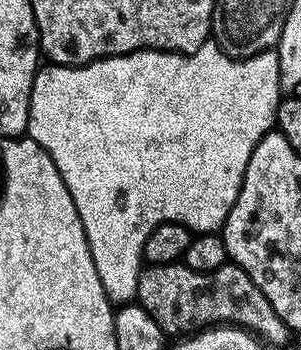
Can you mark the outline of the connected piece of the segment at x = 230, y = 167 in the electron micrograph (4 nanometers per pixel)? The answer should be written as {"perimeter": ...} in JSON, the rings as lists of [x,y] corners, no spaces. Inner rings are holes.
{"perimeter":[[[211,39],[201,47],[197,47],[195,53],[167,53],[164,49],[139,49],[135,53],[126,53],[120,57],[103,57],[87,65],[47,63],[36,73],[29,99],[26,136],[35,140],[43,148],[45,155],[53,159],[53,167],[61,171],[61,179],[65,179],[65,187],[69,187],[69,195],[73,195],[73,207],[77,207],[77,215],[81,215],[81,227],[85,227],[85,239],[89,243],[89,255],[93,255],[93,267],[97,267],[97,275],[101,275],[101,287],[105,287],[105,295],[112,306],[130,305],[136,300],[139,275],[145,265],[143,260],[145,243],[149,235],[157,231],[157,227],[168,221],[181,223],[195,235],[222,230],[229,211],[233,211],[233,203],[237,203],[237,195],[241,191],[241,183],[245,179],[245,167],[249,167],[249,155],[253,155],[253,147],[257,147],[257,143],[261,143],[264,135],[276,128],[281,100],[280,83],[279,54],[275,49],[266,49],[252,57],[236,59],[229,56]]]}

